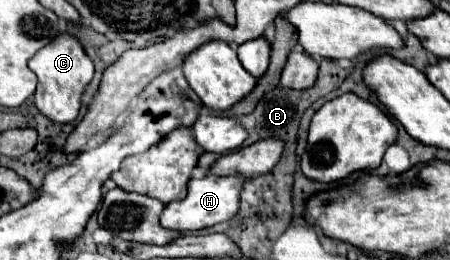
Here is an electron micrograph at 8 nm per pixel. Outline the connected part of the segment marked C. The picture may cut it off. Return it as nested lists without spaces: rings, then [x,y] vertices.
[[[62,33],[58,41],[52,41],[44,49],[40,49],[28,61],[28,65],[34,65],[32,69],[38,77],[38,89],[34,93],[36,109],[54,123],[72,123],[78,117],[82,95],[94,77],[94,63],[84,53],[78,39]]]

